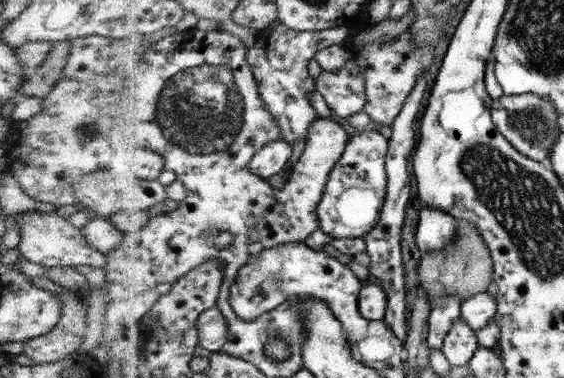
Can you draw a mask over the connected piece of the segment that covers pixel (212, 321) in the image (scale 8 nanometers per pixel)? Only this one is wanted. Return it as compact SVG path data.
M218 306L202 313L199 321L200 345L213 352L221 352L229 342L230 324Z

